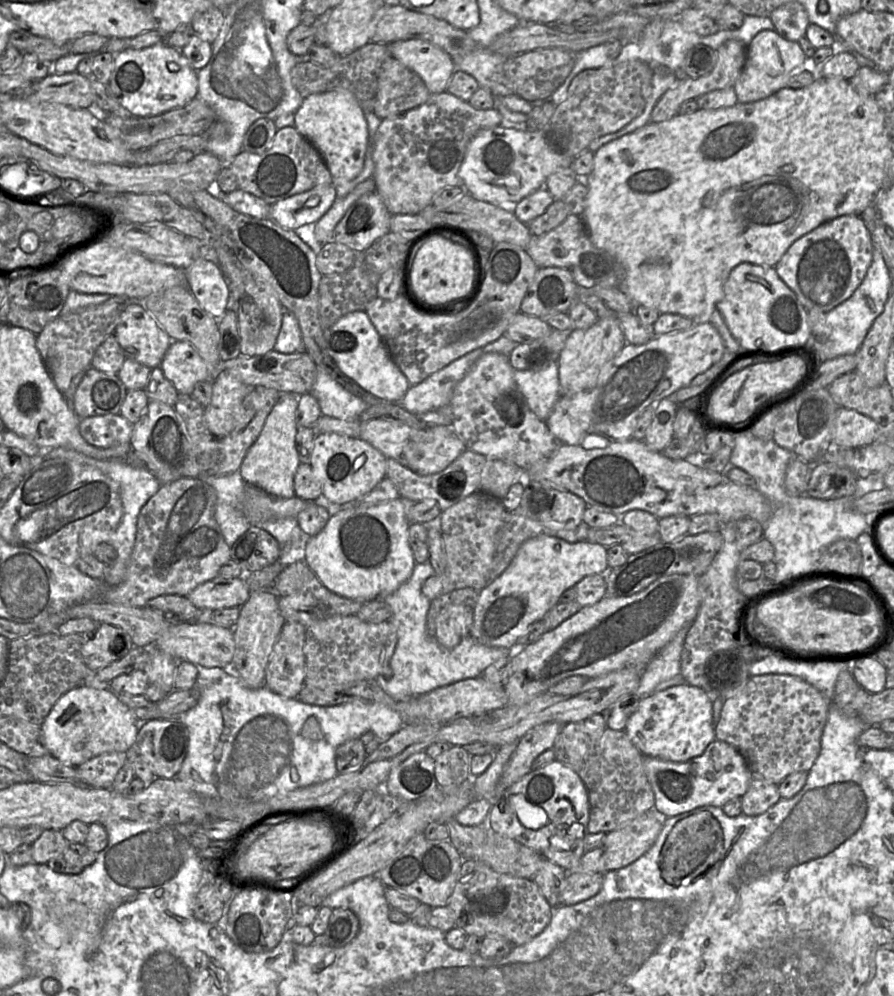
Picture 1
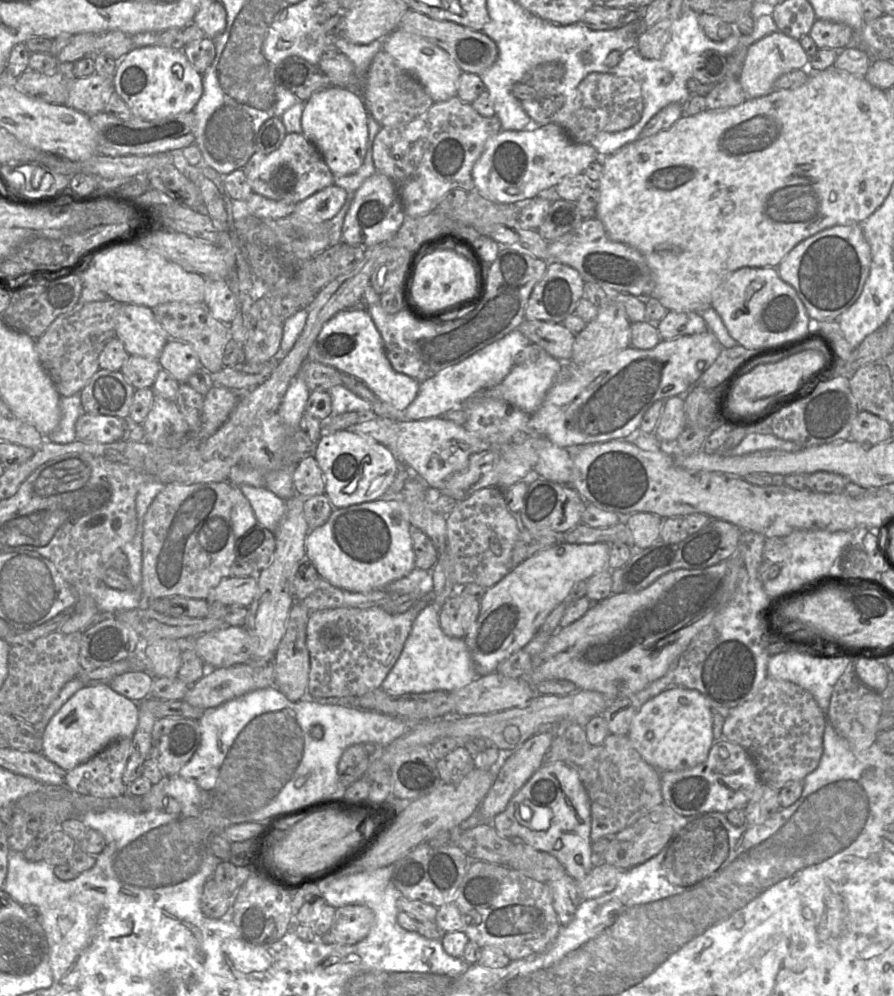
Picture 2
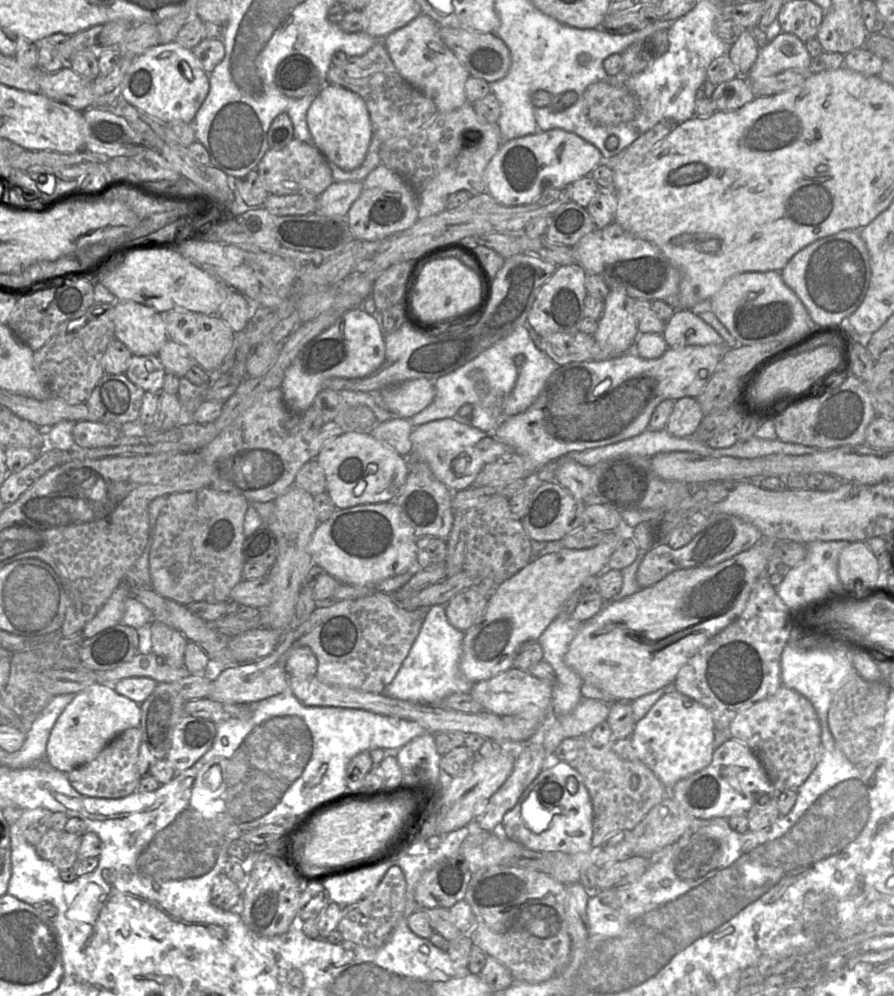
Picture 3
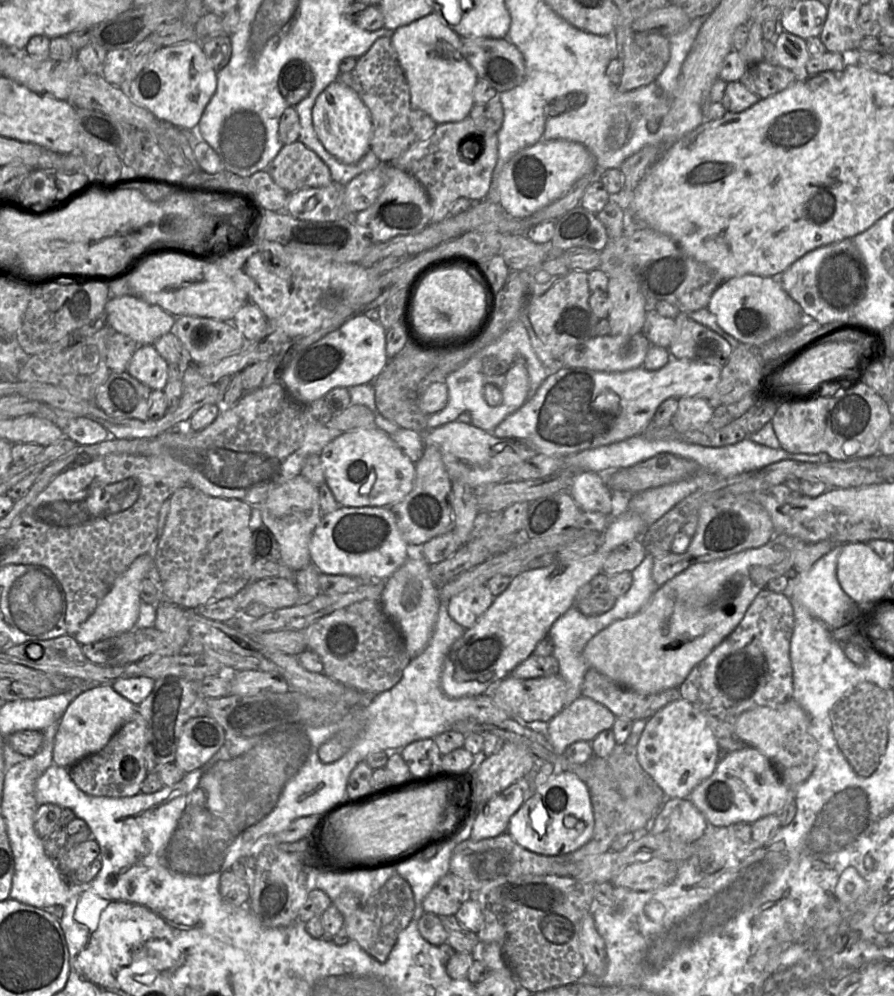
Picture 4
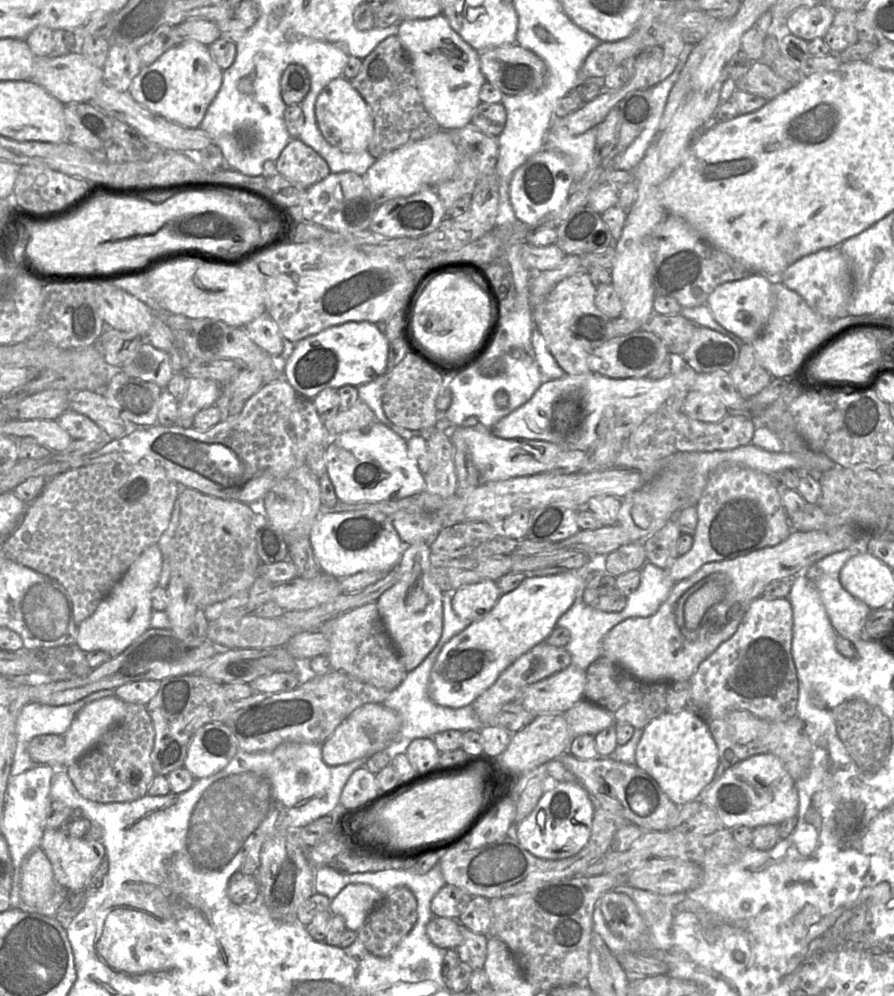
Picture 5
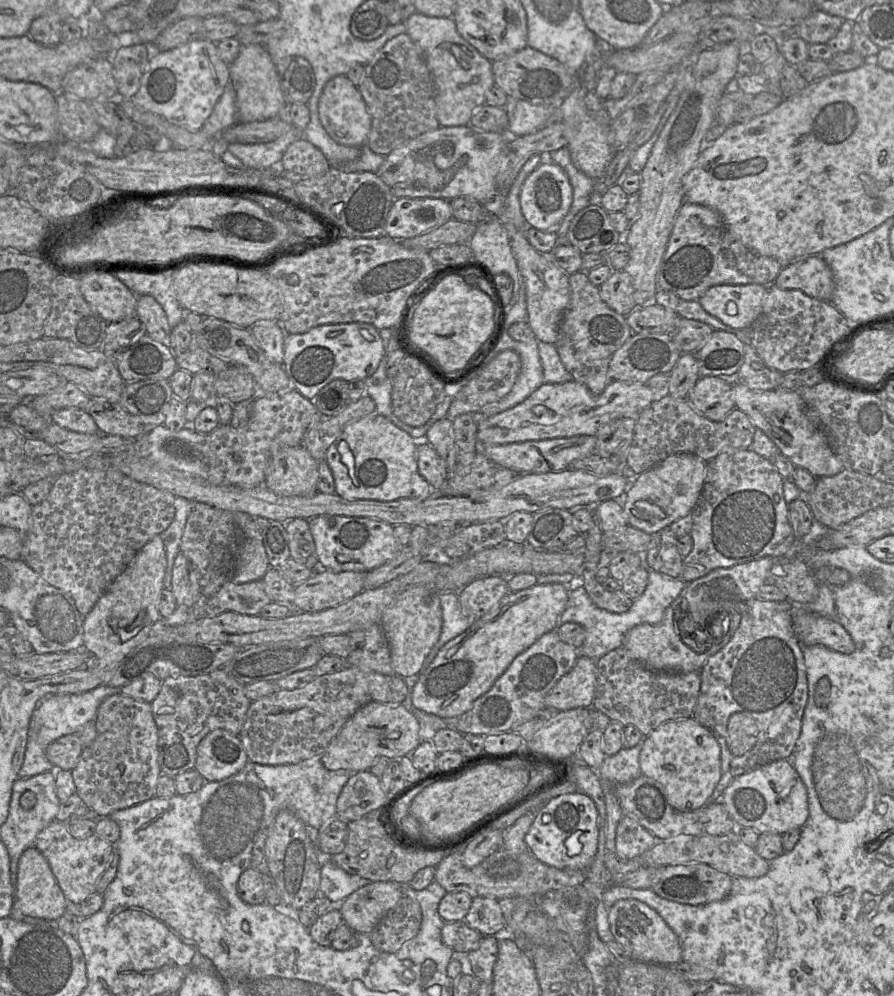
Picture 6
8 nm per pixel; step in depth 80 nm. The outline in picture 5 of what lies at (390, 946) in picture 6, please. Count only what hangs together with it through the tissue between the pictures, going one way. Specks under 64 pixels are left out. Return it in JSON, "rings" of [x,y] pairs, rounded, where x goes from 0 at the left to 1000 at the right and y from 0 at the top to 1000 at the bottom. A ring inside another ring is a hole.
{"rings":[[[444,891],[433,898],[411,920],[407,928],[398,936],[409,953],[422,961],[435,960],[461,934],[466,925],[466,905],[455,891]]]}

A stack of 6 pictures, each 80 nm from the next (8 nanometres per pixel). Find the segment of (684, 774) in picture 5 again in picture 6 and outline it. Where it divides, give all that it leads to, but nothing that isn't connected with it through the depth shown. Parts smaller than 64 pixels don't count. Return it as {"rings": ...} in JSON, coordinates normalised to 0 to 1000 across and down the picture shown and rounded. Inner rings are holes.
{"rings":[[[775,720],[747,724],[721,739],[715,767],[717,777],[734,784],[748,807],[761,815],[776,815],[790,808],[808,779],[805,749],[799,737]]]}

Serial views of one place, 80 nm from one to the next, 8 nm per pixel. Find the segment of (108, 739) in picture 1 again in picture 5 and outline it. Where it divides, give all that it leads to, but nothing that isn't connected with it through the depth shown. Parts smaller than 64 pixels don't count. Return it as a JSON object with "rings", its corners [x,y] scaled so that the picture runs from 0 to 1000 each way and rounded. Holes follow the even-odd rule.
{"rings":[[[130,698],[113,701],[94,709],[72,737],[72,770],[81,767],[104,750],[141,717],[141,706]]]}

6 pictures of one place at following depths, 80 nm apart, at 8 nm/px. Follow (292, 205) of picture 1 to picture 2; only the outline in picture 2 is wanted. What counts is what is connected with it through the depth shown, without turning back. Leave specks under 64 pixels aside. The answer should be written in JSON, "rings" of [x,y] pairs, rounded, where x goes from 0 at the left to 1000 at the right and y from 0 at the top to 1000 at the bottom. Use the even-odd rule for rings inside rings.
{"rings":[[[371,185],[330,205],[329,217],[359,224],[372,219],[393,195]]]}

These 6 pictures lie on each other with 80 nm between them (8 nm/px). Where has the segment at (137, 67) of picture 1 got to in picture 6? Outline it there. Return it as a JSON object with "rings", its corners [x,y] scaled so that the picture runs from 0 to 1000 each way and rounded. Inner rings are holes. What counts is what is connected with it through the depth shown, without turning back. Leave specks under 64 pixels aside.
{"rings":[[[220,38],[190,50],[171,51],[166,68],[158,77],[155,90],[148,100],[166,112],[206,128],[213,133],[220,133],[226,130],[256,82],[257,66],[246,57],[242,43]]]}

